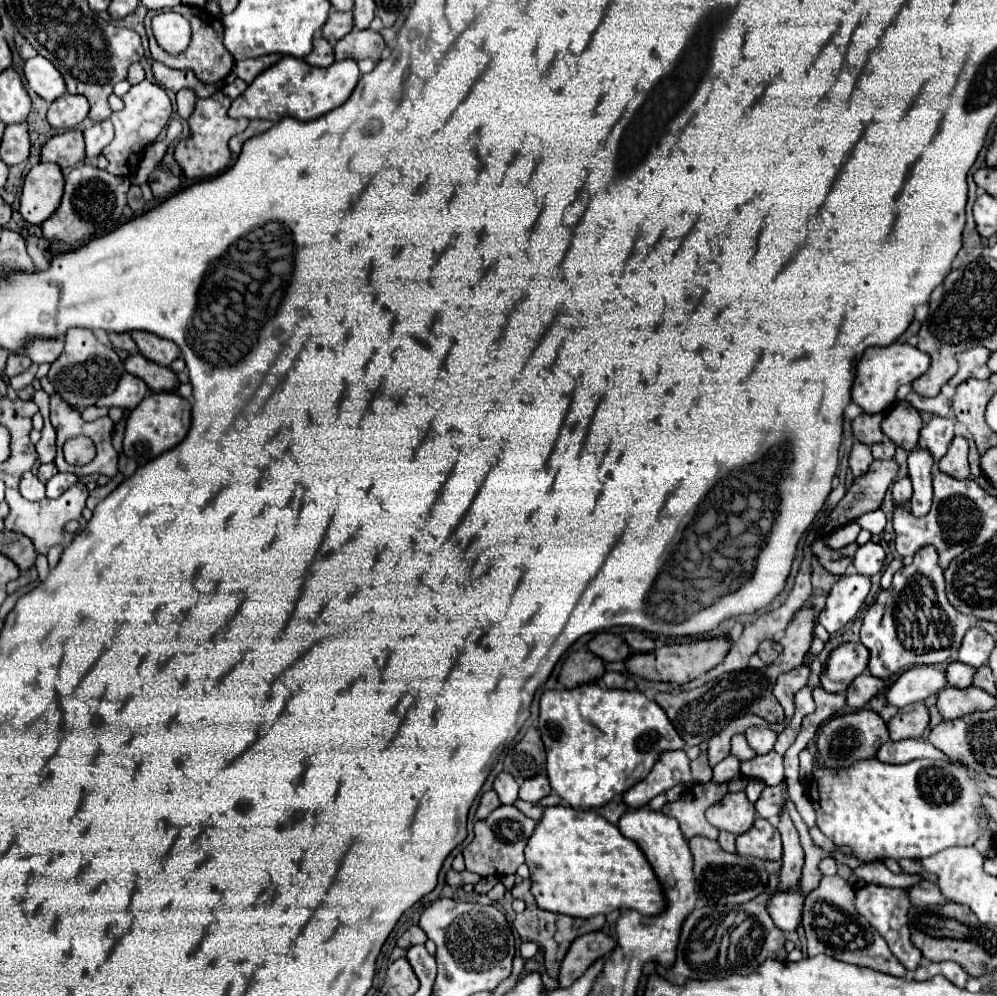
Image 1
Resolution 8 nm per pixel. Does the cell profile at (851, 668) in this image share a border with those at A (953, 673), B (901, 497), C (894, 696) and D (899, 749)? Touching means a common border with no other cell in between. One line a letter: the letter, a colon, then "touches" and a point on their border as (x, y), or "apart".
A: apart
B: apart
C: apart
D: apart

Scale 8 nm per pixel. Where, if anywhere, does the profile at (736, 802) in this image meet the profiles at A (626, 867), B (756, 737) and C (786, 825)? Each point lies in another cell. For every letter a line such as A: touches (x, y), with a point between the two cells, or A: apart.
A: apart
B: apart
C: apart

